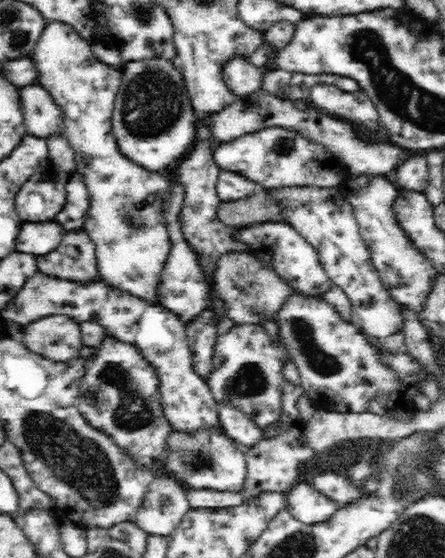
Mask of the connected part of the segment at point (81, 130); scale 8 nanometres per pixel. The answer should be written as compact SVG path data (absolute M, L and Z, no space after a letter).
M48 22L45 26L44 33L40 35L34 50L29 57L37 64L40 72L40 86L45 87L47 91L52 93L55 101L61 106L62 112L64 113L65 119L65 131L63 135L69 140L69 143L73 146L76 153L76 173L81 175L81 181L86 187L87 194L89 194L89 207L86 208L86 217L84 220L84 230L89 234L89 237L93 240L96 245L96 254L98 261L98 270L100 276L113 290L119 290L127 293L134 298L143 298L143 301L149 302L150 304L159 304L161 298L163 298L163 286L161 286L161 279L164 273L165 264L168 261L169 254L172 253L172 236L169 231L169 221L167 214L167 203L172 198L173 184L175 183L174 175L166 173L163 175L163 171L153 171L148 167L143 167L136 160L131 159L128 155L125 155L121 151L120 144L115 137L114 131L112 130L112 113L114 109L115 97L122 85L122 73L119 68L103 63L97 59L92 50L92 43L82 40L77 36L77 33L73 31L73 27L63 24L61 22Z

